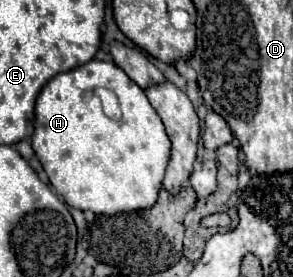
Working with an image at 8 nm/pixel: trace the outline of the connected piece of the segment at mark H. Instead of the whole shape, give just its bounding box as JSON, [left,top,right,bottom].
[31,60,171,216]

